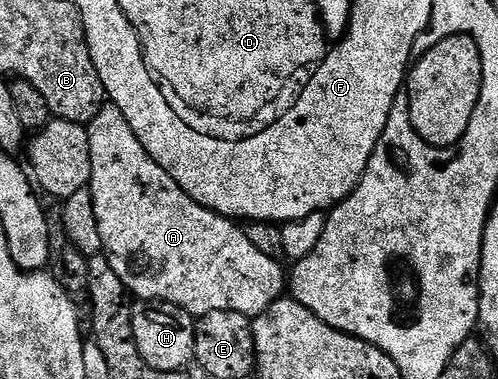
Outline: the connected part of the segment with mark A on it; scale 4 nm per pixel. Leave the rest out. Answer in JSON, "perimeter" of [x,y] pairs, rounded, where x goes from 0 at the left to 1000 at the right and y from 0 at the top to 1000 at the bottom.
{"perimeter":[[[205,277],[175,338],[183,377],[177,504],[191,536],[207,660],[233,691],[269,786],[345,794],[392,842],[424,821],[472,821],[506,842],[564,792],[576,763],[566,691],[518,662],[474,580],[392,536],[295,409],[239,282]]]}

